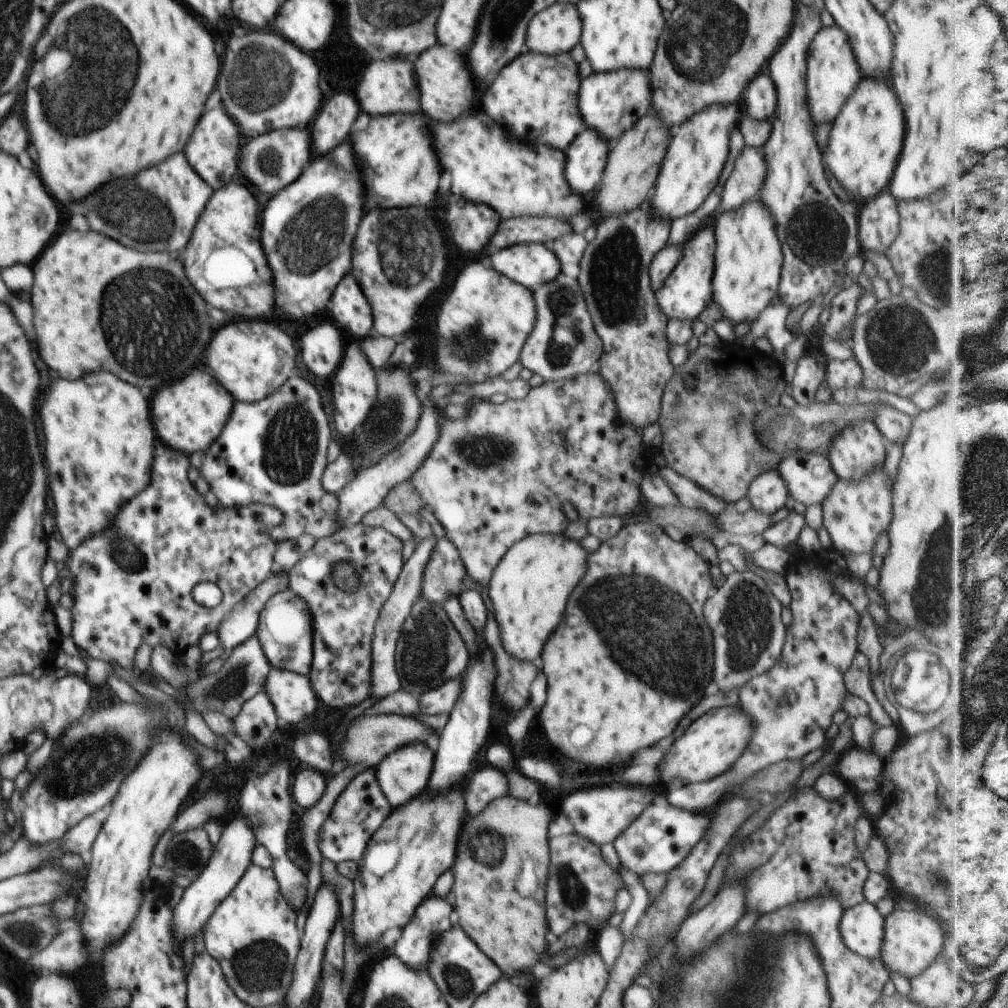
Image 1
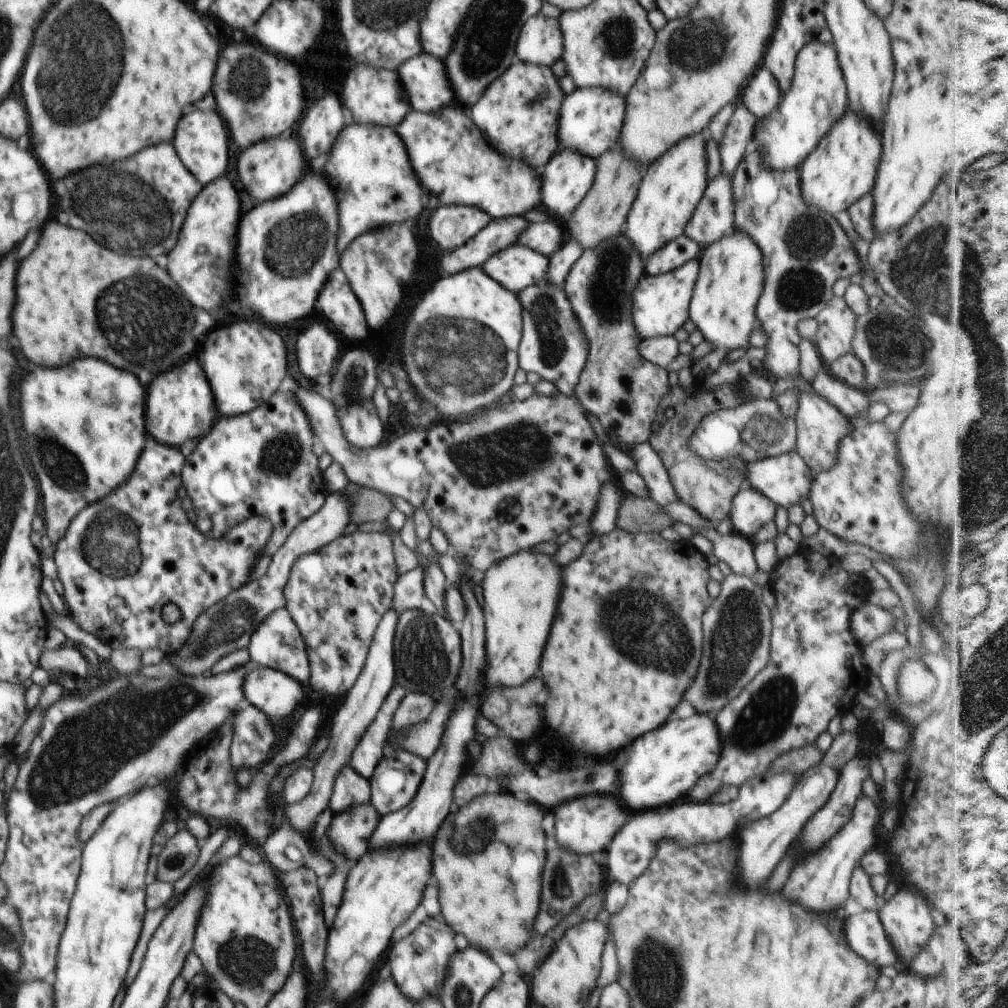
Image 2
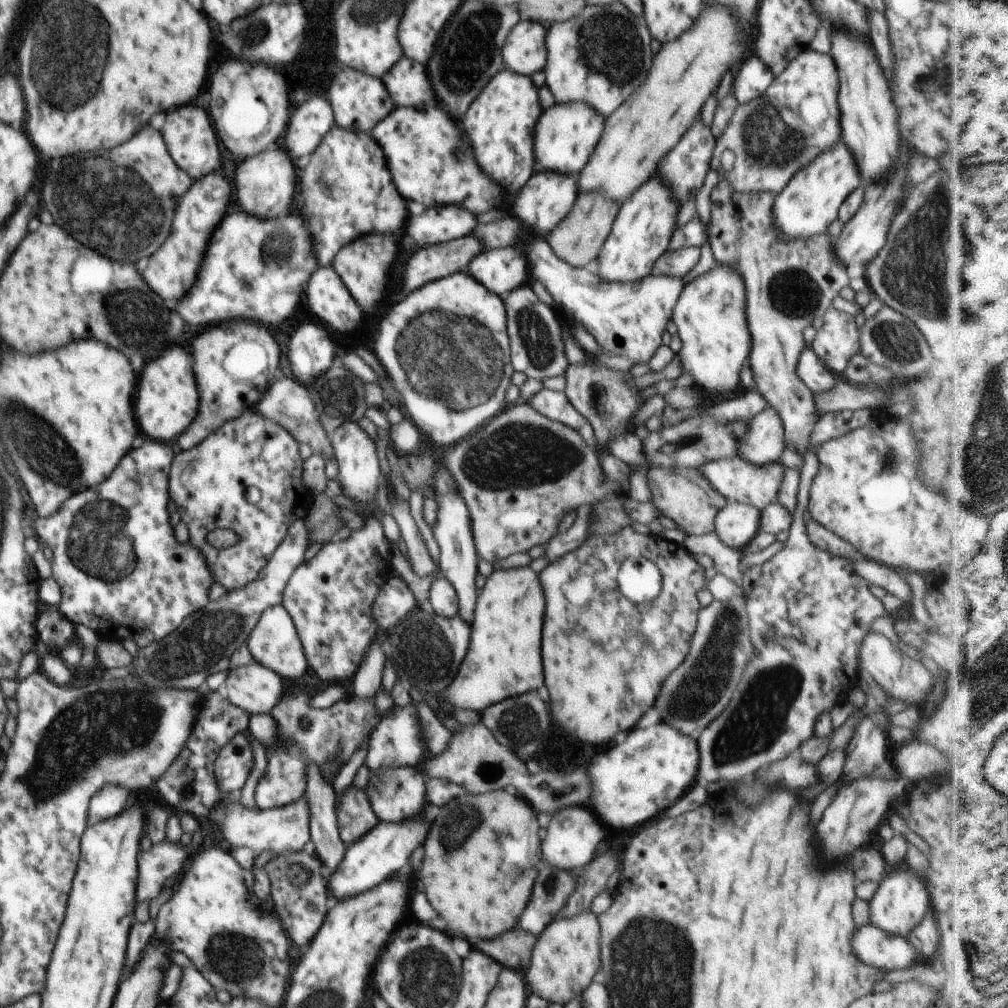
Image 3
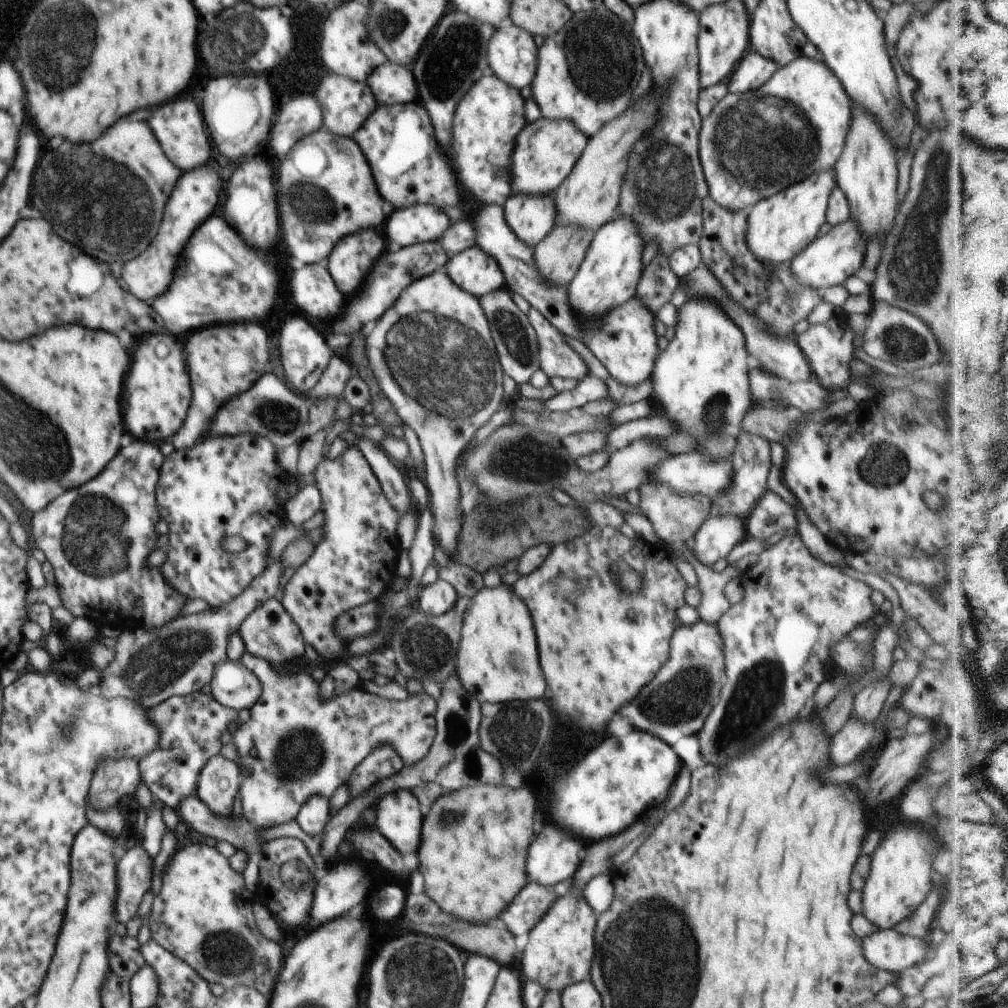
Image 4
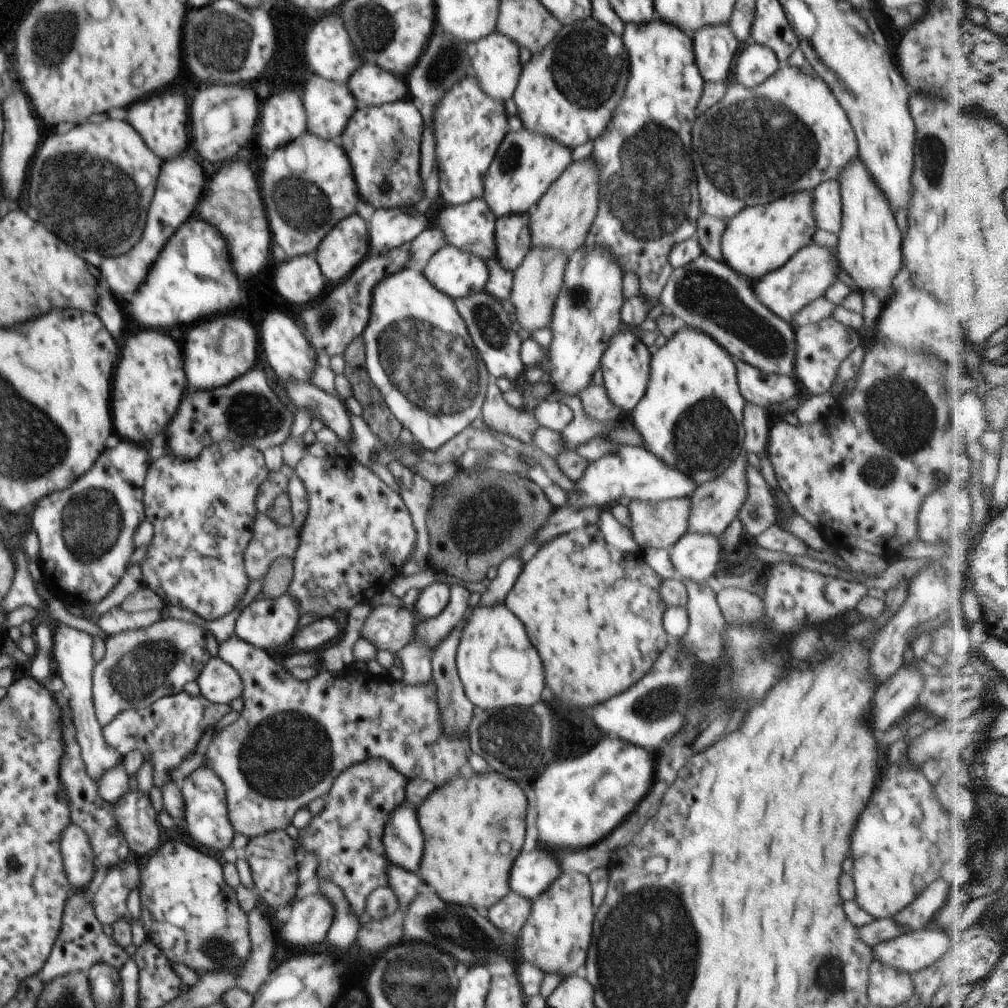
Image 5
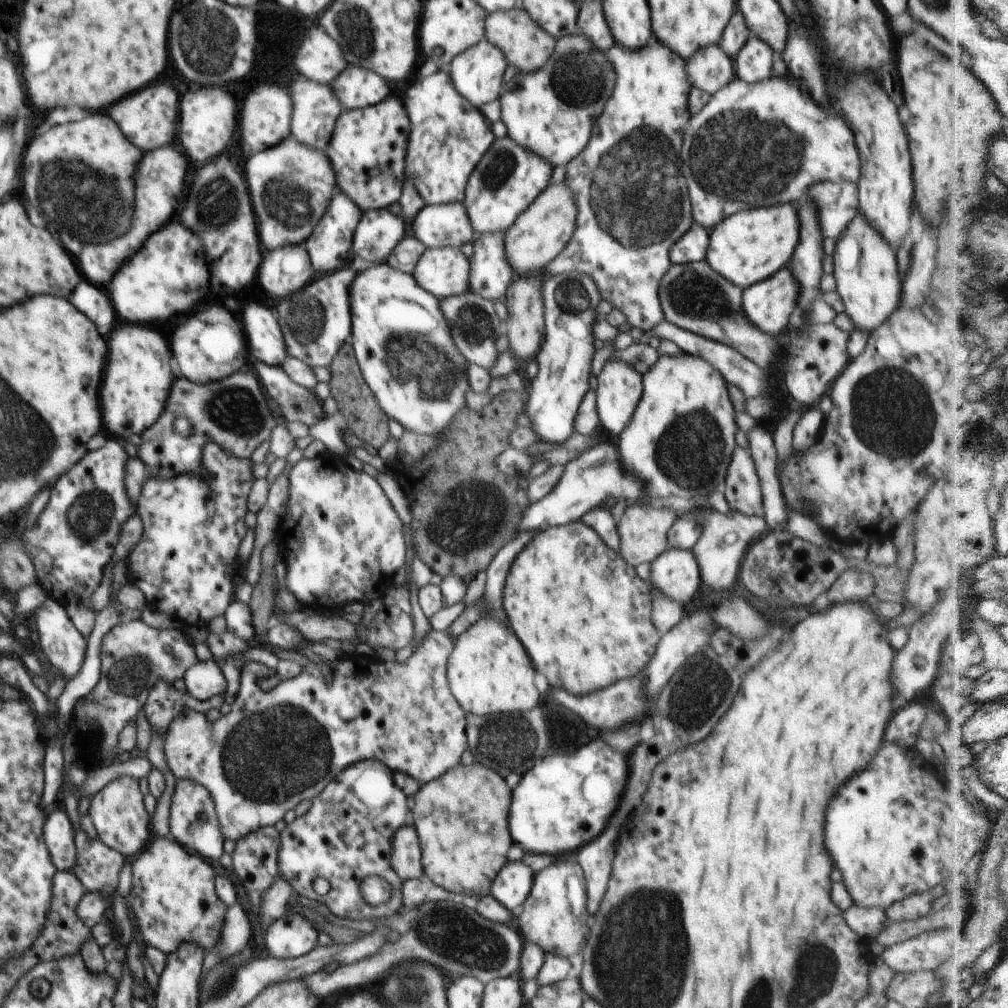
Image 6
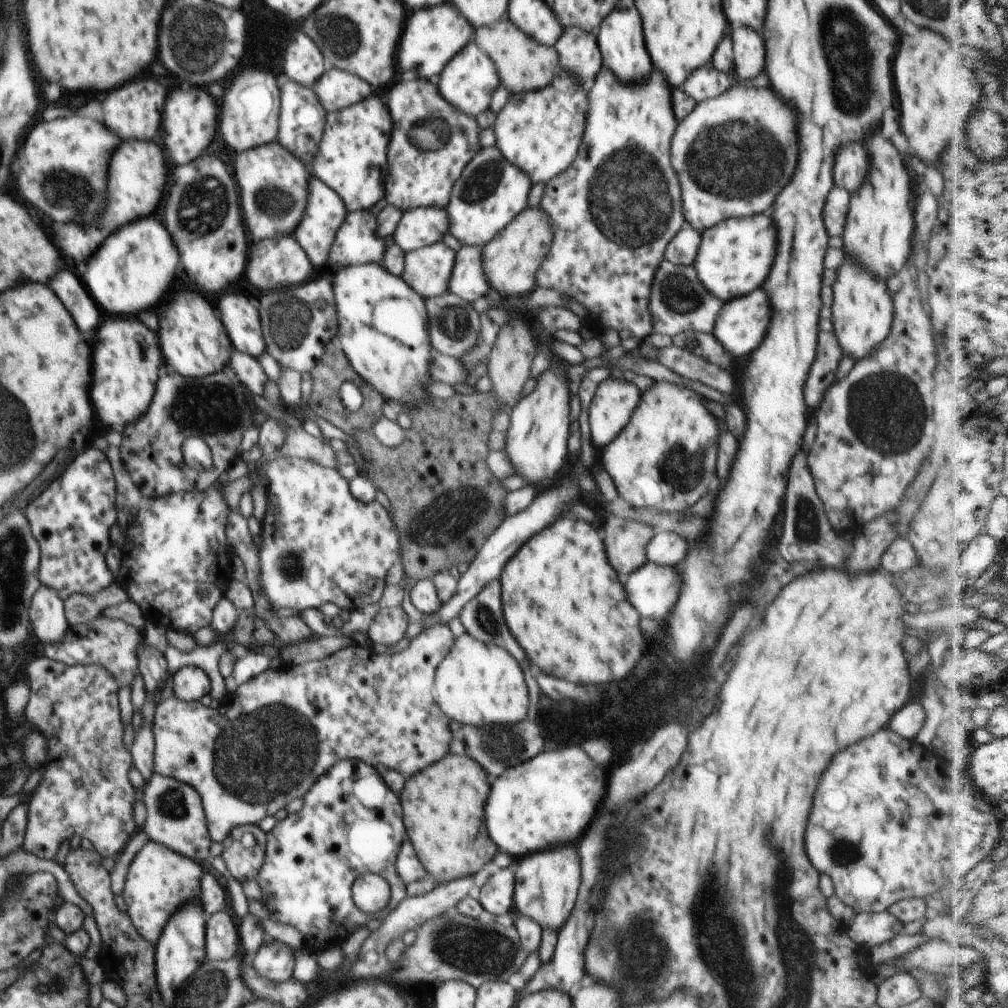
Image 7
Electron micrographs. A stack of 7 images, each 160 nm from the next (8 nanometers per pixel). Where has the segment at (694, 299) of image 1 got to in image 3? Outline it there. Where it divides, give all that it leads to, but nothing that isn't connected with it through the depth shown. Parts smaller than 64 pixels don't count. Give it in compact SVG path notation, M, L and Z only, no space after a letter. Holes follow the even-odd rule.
M528 234L530 244L526 248L530 272L532 272L534 280L538 278L552 292L554 302L564 308L564 312L566 312L562 316L564 321L570 320L572 323L580 323L586 327L587 331L594 335L601 350L608 354L627 356L633 362L633 366L639 368L640 364L649 362L656 349L662 344L662 332L666 330L666 324L672 320L674 307L686 286L683 277L660 275L654 272L633 283L607 282L596 276L590 266L575 267L562 258L558 258L554 251L550 252L551 246L548 246L549 242L546 239L542 242L542 238L536 236L532 240L532 236L532 234Z

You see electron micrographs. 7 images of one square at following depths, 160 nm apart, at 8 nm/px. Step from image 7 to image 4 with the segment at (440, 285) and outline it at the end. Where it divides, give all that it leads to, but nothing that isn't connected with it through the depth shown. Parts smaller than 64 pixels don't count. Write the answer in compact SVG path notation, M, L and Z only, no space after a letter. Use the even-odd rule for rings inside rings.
M478 245L449 256L444 271L455 285L477 297L506 286L499 264Z

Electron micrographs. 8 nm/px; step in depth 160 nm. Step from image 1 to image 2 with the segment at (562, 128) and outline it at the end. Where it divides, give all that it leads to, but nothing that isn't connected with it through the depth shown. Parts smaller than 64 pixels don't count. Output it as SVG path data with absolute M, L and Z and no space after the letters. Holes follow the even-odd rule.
M518 61L487 86L484 96L472 108L472 118L500 154L522 156L522 160L542 172L558 150L558 114L565 99L558 81L548 66L542 68Z

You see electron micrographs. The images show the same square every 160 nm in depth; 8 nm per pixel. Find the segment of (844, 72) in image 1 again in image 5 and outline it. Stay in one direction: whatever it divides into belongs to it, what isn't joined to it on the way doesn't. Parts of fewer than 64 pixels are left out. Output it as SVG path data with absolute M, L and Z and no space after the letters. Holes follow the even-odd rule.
M783 64L768 80L754 88L730 79L721 100L698 116L692 128L692 160L700 190L699 205L706 214L729 220L744 207L765 205L792 192L812 191L823 182L836 180L858 154L850 120L834 94L830 94L826 82L800 72L798 67Z

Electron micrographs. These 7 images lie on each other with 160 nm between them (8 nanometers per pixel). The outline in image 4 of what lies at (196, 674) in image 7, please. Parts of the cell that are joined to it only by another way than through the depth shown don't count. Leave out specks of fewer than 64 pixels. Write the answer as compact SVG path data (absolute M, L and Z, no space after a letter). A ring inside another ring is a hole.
M242 661L218 663L210 682L211 695L225 707L244 713L258 702L263 691L260 679Z

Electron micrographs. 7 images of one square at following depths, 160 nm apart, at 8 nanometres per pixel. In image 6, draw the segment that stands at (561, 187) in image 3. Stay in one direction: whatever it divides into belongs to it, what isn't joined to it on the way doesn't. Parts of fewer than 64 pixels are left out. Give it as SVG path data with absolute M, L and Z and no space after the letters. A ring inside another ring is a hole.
M505 231L484 233L473 242L474 254L469 258L469 290L488 300L504 300L514 278L505 251Z

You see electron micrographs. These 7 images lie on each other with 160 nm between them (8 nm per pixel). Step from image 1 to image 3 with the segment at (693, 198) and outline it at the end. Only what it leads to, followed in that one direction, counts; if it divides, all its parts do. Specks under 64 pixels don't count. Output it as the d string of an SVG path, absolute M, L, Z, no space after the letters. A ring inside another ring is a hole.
M650 178L642 184L634 196L628 196L622 202L614 228L591 266L594 273L598 272L600 279L614 283L633 283L652 274L657 258L669 248L681 207L678 202L674 200L670 188L666 188L658 178Z

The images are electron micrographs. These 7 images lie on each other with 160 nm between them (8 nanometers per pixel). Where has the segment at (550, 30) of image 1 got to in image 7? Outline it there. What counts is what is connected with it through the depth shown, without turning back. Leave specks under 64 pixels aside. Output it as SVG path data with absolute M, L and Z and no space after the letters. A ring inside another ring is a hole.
M468 43L457 52L435 78L439 93L455 109L474 118L480 111L489 108L493 92L501 84L494 61L475 43Z

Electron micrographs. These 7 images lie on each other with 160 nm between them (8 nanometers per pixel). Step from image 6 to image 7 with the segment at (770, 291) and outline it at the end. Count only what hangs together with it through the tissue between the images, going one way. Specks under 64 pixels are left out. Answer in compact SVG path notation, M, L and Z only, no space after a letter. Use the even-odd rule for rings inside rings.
M758 288L746 296L739 296L726 301L721 314L716 319L712 334L728 352L742 358L742 356L754 352L754 348L758 348L758 344L764 340L764 334L766 334L768 324L770 324L770 314L772 312L770 312L768 296L766 296L766 292L762 292L762 288Z

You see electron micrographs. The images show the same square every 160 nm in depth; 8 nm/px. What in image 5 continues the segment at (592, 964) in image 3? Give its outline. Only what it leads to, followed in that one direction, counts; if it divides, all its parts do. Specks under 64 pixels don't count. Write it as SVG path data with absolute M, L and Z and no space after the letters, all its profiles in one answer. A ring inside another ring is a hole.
M578 872L562 874L531 904L531 913L517 937L517 958L529 962L544 974L564 978L584 966L592 938L595 910L589 876Z

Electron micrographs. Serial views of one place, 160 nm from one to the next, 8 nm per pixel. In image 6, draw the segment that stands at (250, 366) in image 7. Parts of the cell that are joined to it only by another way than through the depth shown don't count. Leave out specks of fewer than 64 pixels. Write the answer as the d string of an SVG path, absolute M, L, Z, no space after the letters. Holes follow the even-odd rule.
M256 364L266 395L274 398L289 422L301 422L309 427L326 418L321 400L307 387L298 385L282 367Z

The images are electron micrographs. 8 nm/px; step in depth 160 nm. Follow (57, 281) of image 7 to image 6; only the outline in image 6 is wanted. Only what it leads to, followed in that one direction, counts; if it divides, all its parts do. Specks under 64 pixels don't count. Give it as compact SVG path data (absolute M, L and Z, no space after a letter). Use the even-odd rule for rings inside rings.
M80 282L74 290L74 294L70 296L70 302L96 324L96 328L102 336L110 334L117 312L111 300L106 298L106 294L100 288L96 288L88 282Z

